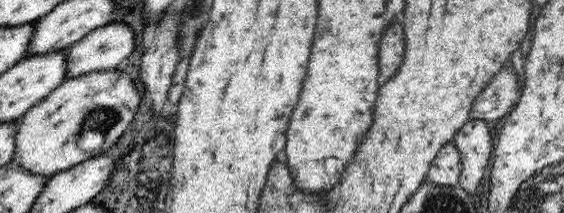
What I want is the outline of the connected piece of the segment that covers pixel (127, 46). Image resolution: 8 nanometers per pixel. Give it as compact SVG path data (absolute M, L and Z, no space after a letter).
M112 20L106 25L93 29L69 48L69 69L67 79L86 75L92 71L102 71L102 69L114 69L127 59L134 49L136 49L136 31L130 23Z

